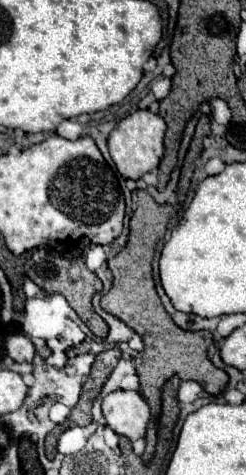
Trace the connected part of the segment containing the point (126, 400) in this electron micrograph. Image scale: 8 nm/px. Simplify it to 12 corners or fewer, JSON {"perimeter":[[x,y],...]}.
{"perimeter":[[139,392],[103,398],[107,426],[135,442],[151,412]]}

